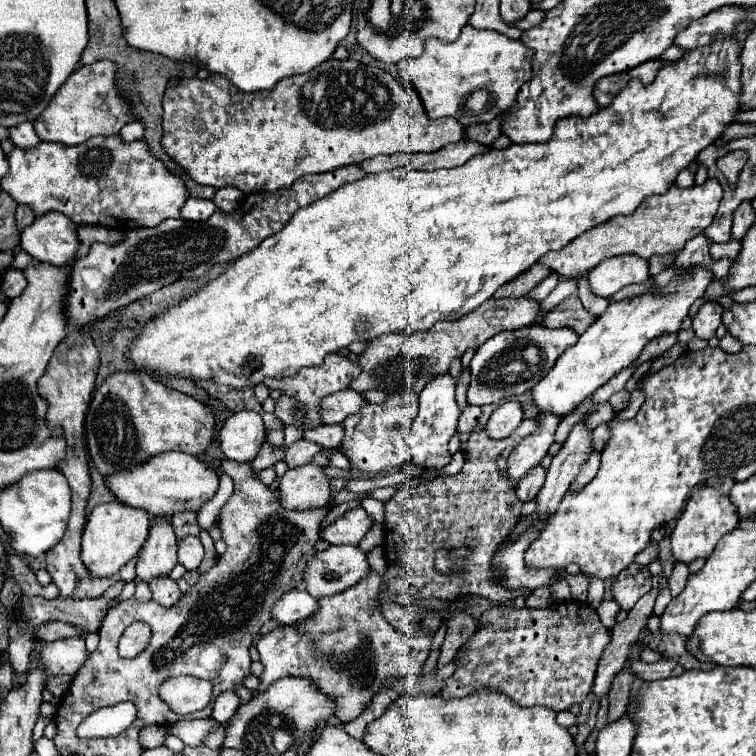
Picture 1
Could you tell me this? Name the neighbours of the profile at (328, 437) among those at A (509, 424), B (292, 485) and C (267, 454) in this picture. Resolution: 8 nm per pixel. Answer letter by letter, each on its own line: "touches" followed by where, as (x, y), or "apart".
A: apart
B: apart
C: apart

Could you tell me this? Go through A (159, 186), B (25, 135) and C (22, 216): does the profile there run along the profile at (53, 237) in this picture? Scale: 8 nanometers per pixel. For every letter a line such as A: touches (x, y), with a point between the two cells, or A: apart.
A: touches (60, 212)
B: apart
C: touches (28, 225)

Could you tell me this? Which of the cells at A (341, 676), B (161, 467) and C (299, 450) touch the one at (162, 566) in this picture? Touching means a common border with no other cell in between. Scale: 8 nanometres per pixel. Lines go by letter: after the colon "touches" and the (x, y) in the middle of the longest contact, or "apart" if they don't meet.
A: apart
B: touches (160, 516)
C: apart

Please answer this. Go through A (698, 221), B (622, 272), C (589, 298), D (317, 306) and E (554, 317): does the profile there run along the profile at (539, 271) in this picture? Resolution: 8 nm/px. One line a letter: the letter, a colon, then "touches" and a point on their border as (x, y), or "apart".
A: touches (545, 266)
B: apart
C: apart
D: touches (513, 278)
E: apart

